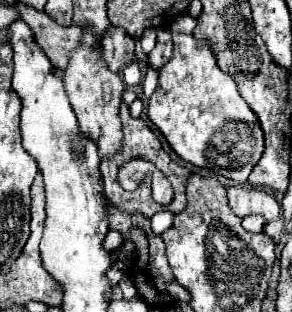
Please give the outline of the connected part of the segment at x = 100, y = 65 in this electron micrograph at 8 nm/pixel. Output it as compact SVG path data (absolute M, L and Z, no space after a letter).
M89 31L83 33L81 41L83 45L71 53L69 67L61 73L61 77L65 81L65 89L67 89L71 107L77 115L79 129L89 139L93 139L93 143L97 143L101 159L109 159L121 153L123 133L121 133L121 119L119 119L119 105L121 105L121 95L123 95L125 85L117 73L111 73L107 69L105 61L101 59L97 41L93 39Z

